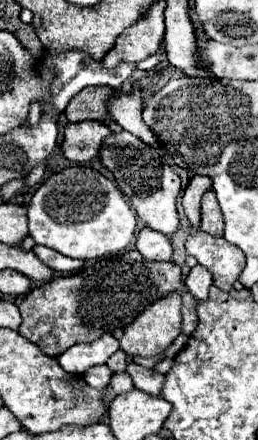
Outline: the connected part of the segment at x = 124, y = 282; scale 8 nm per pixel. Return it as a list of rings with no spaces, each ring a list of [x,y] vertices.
[[[138,251],[96,261],[74,275],[54,277],[52,281],[34,287],[20,303],[22,325],[20,333],[40,347],[48,357],[62,355],[76,343],[92,343],[104,333],[114,333],[130,325],[154,301],[178,293],[182,297],[182,333],[190,335],[198,325],[196,299],[184,287],[180,265],[168,261],[146,261]]]

